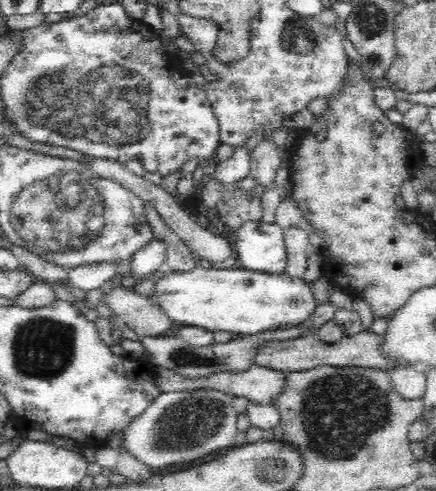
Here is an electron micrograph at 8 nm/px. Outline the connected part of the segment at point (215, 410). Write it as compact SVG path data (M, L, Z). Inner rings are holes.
M214 389L161 392L154 404L133 420L124 431L123 446L142 463L159 473L168 465L204 457L224 447L237 444L238 413L232 408L232 398Z

